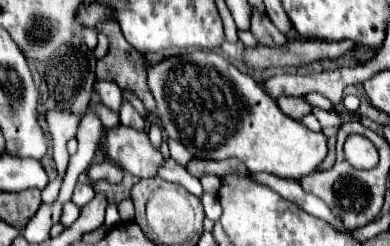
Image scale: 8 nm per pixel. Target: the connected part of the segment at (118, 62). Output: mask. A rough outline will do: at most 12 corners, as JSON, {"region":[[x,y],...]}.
{"region":[[112,20],[98,24],[110,40],[96,76],[130,88],[156,114],[144,58]]}

